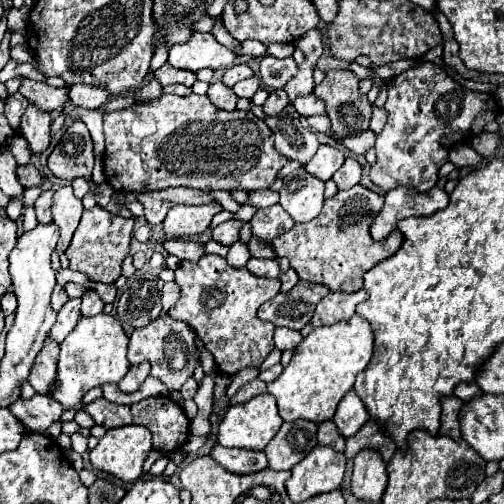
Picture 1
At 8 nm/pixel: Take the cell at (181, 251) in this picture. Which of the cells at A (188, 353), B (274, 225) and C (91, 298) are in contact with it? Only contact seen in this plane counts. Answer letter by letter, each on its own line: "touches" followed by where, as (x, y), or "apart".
A: apart
B: apart
C: apart

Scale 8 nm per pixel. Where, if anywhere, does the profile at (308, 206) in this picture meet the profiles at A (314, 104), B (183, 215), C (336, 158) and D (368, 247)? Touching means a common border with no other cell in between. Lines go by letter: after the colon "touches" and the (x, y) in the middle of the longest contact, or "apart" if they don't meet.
A: apart
B: apart
C: touches (312, 175)
D: touches (315, 216)

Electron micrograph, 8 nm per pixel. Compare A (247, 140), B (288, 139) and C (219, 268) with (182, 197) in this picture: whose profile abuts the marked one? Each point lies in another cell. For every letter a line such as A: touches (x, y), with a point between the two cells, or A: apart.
A: touches (187, 187)
B: apart
C: apart

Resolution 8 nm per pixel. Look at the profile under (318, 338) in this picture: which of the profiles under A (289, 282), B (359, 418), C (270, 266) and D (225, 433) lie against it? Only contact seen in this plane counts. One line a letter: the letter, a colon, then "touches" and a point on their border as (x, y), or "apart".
A: apart
B: touches (339, 402)
C: apart
D: touches (276, 405)

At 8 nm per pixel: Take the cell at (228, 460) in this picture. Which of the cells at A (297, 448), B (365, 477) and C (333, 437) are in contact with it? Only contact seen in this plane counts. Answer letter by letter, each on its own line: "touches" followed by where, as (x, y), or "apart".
A: touches (267, 458)
B: apart
C: apart

